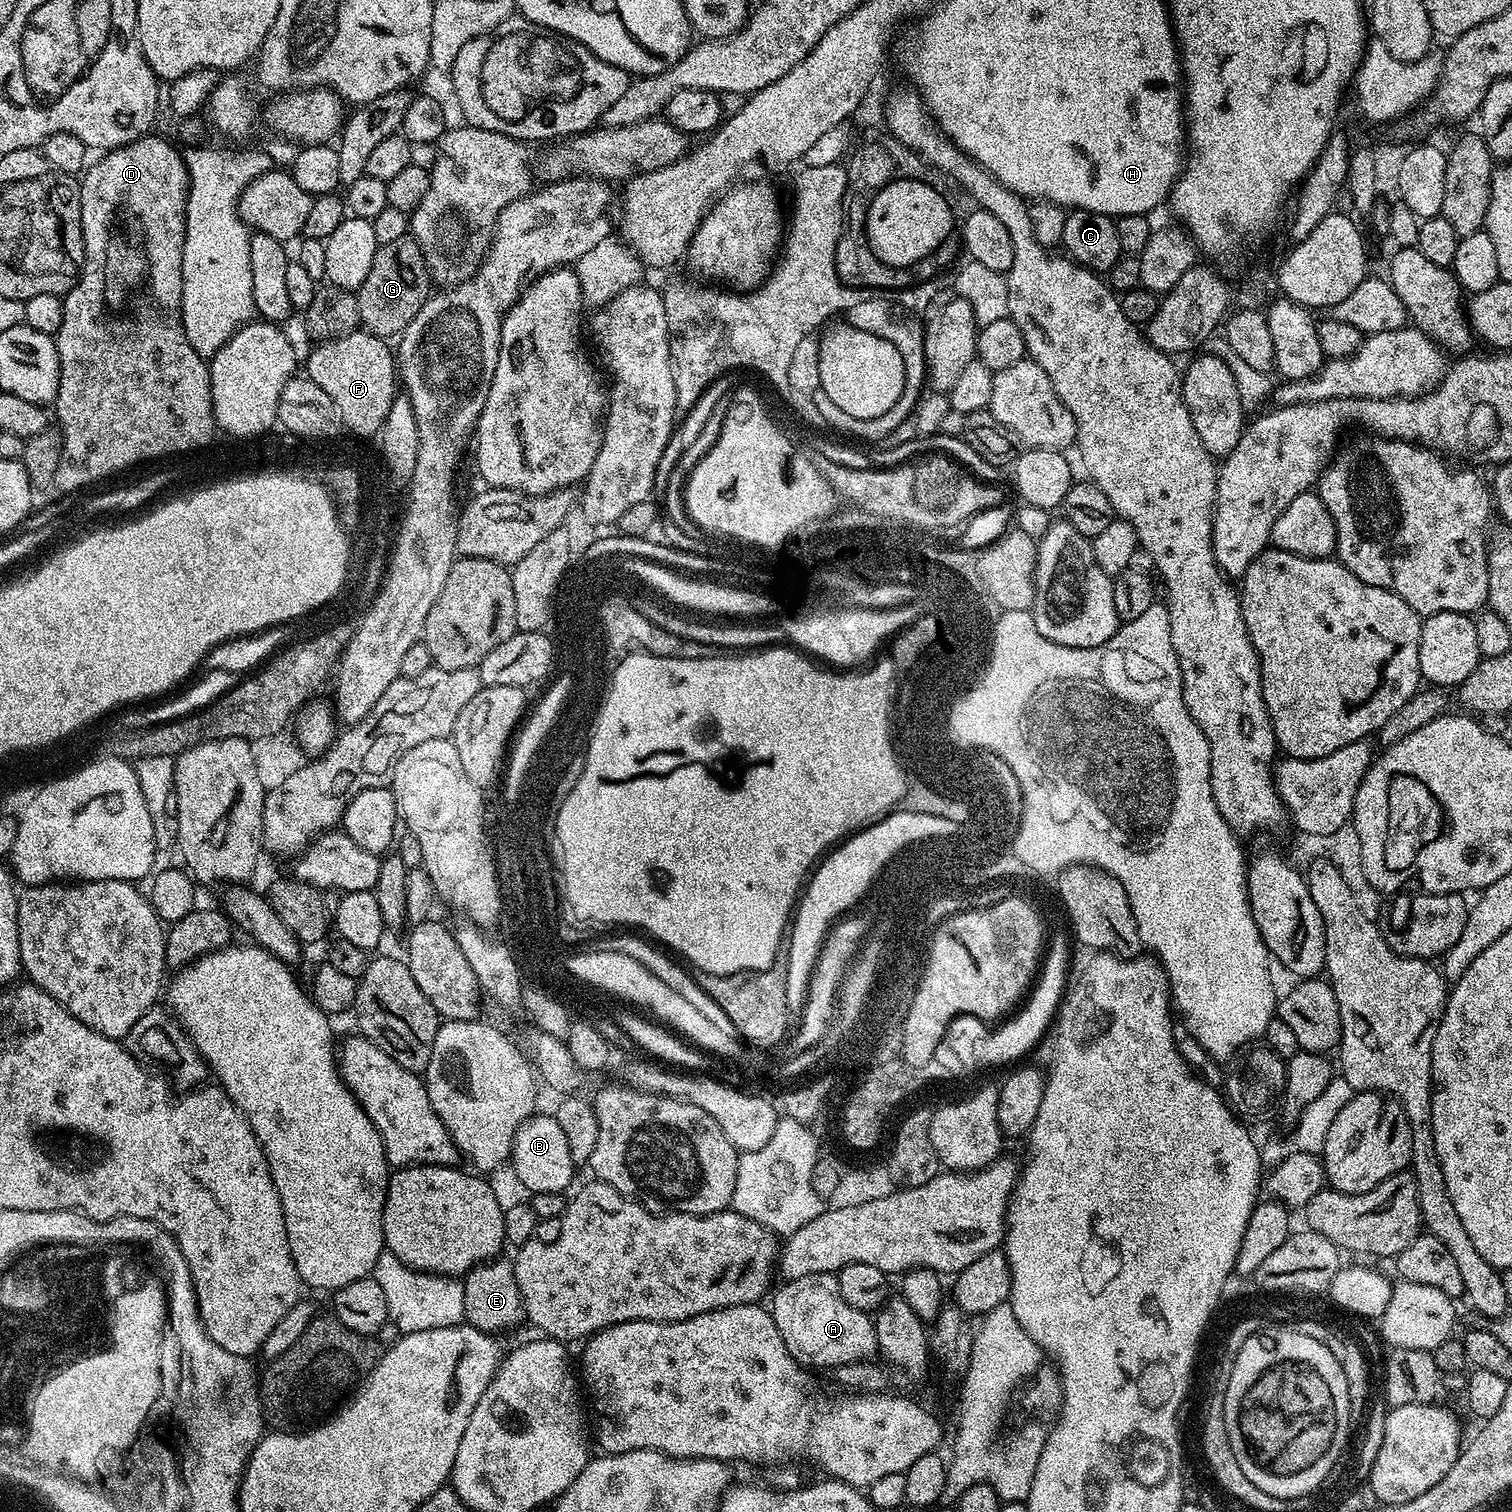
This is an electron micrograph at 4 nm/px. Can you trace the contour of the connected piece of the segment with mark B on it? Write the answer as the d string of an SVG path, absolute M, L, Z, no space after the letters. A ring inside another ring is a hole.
M533 1114L526 1122L522 1122L522 1126L518 1126L512 1143L510 1165L522 1181L525 1193L567 1193L573 1187L572 1175L578 1172L578 1168L570 1158L570 1146L566 1143L566 1133L562 1131L562 1126L558 1126L555 1115L540 1115Z

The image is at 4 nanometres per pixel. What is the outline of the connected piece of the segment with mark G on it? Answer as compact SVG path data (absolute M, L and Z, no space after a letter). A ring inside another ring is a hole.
M407 234L396 242L377 247L370 274L366 274L366 282L362 282L362 286L354 292L363 331L381 338L399 337L414 318L414 314L422 310L433 288L424 253L411 235Z

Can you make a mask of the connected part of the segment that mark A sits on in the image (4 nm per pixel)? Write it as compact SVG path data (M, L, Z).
M833 1273L804 1275L782 1286L771 1297L770 1311L786 1348L803 1367L837 1368L844 1364L867 1361L877 1353L873 1319L869 1313L846 1302Z

